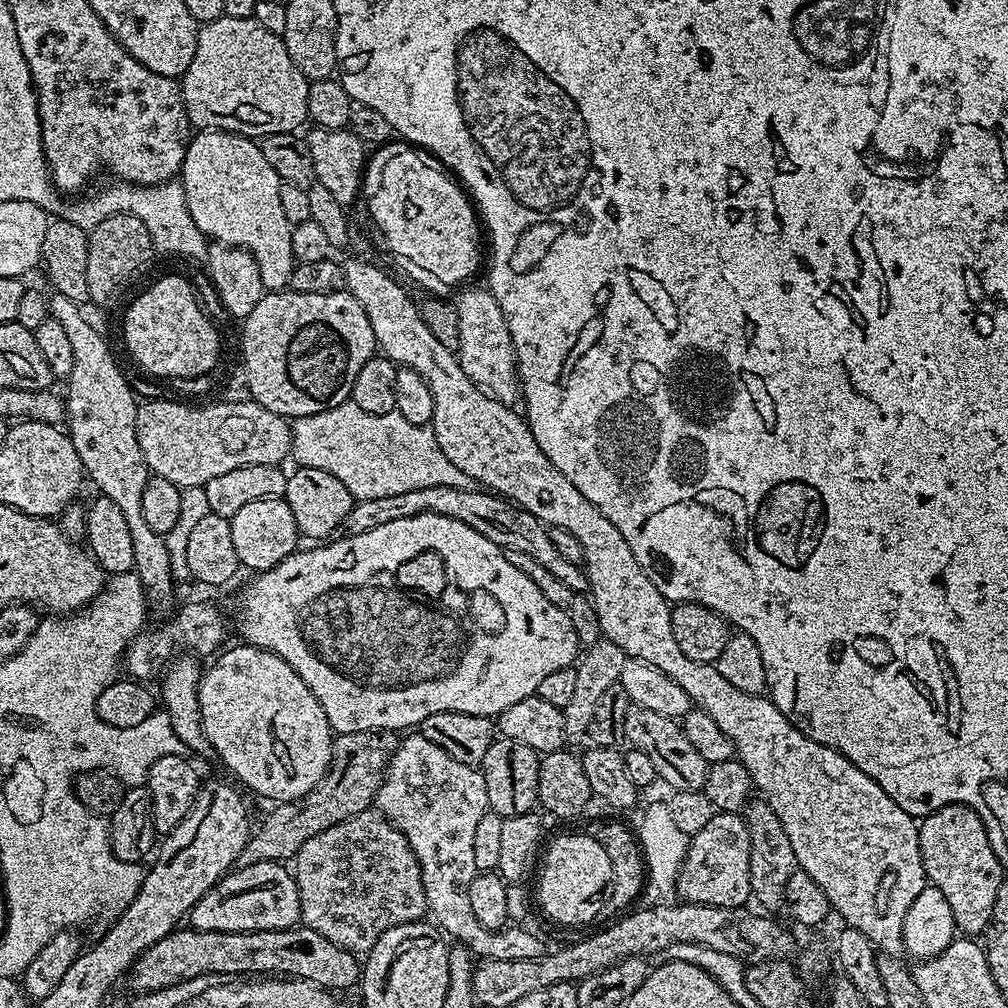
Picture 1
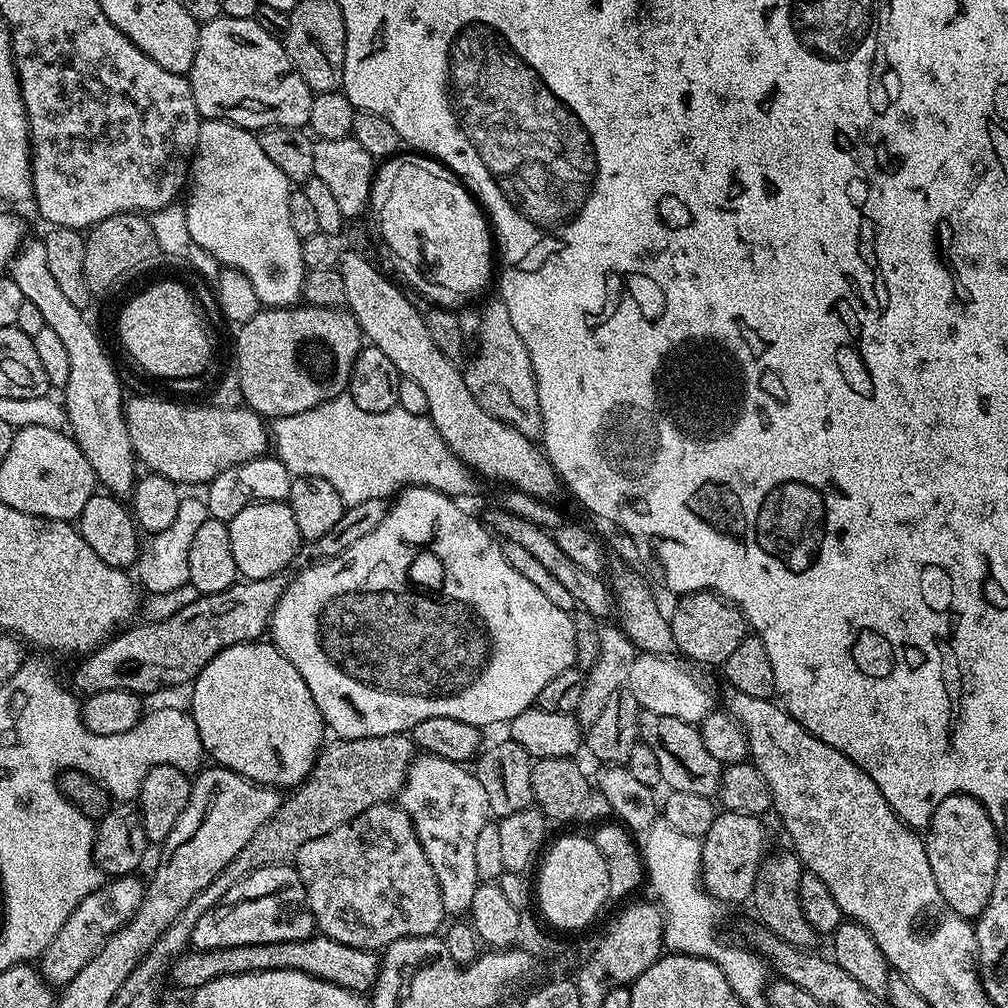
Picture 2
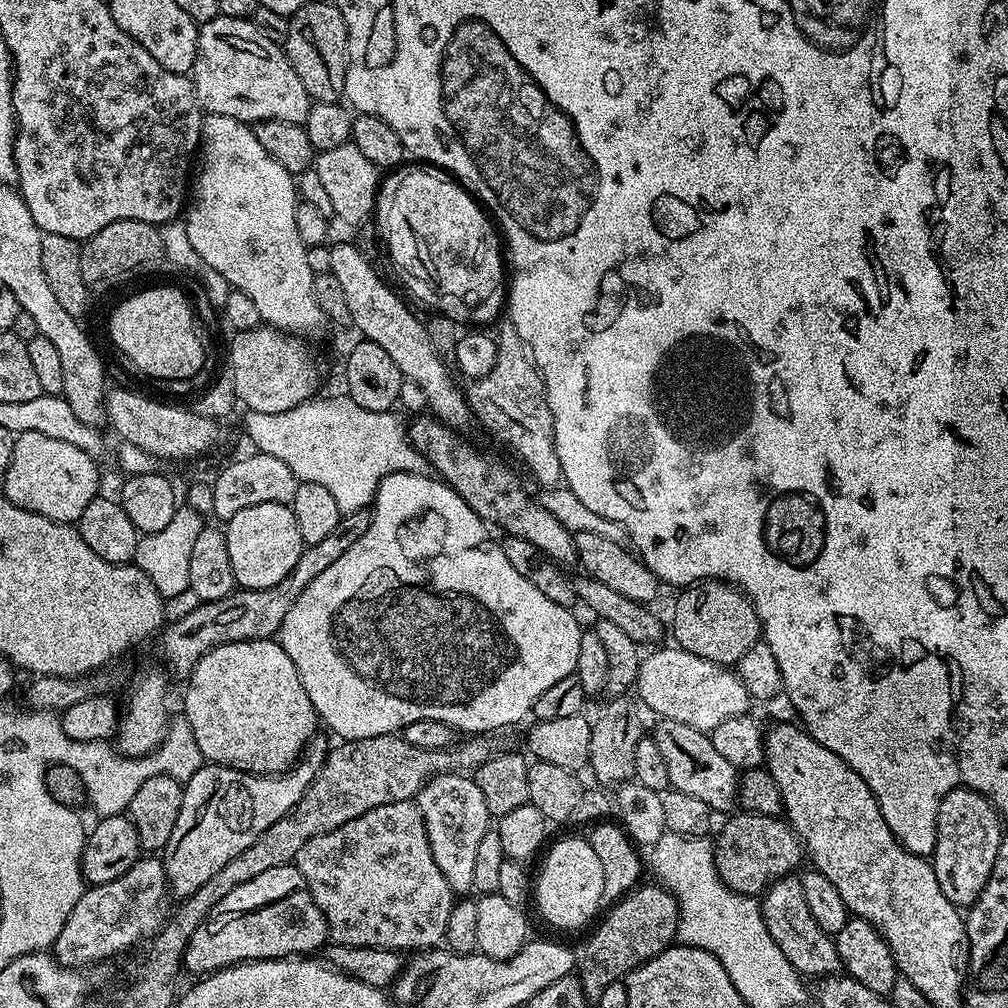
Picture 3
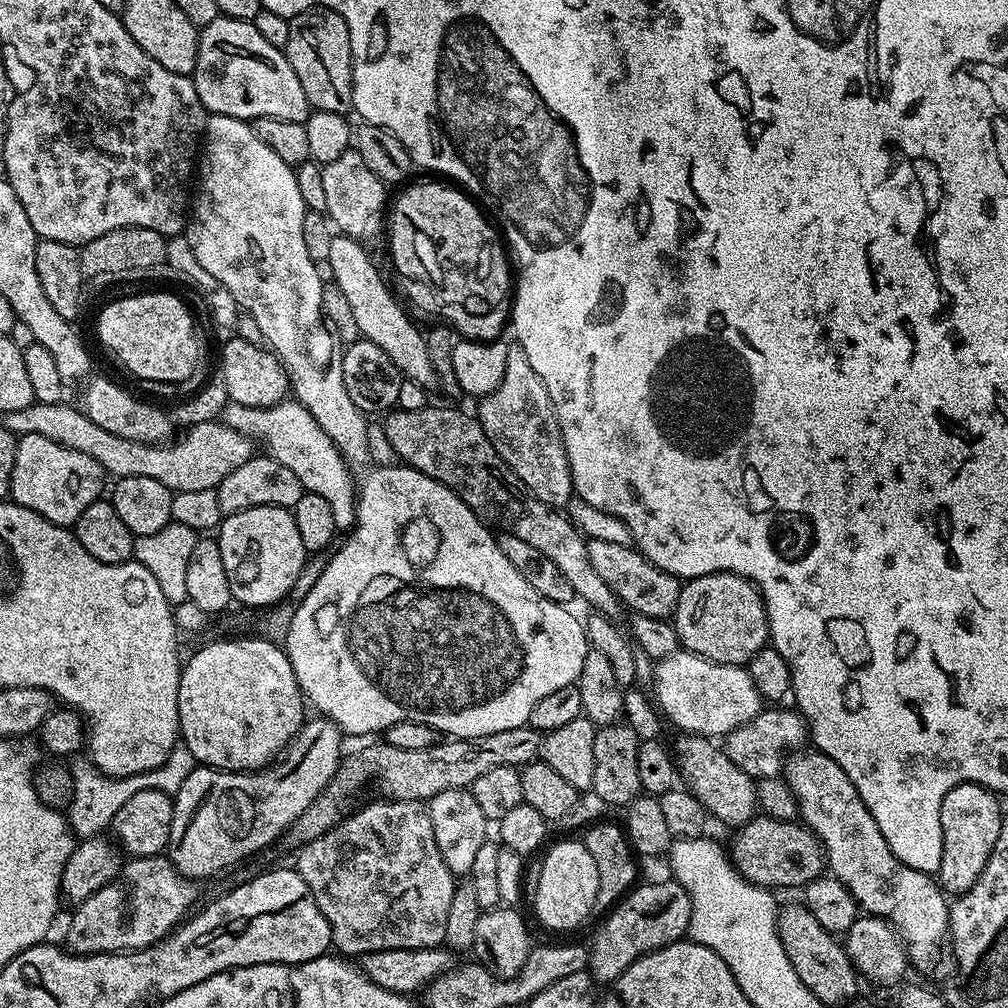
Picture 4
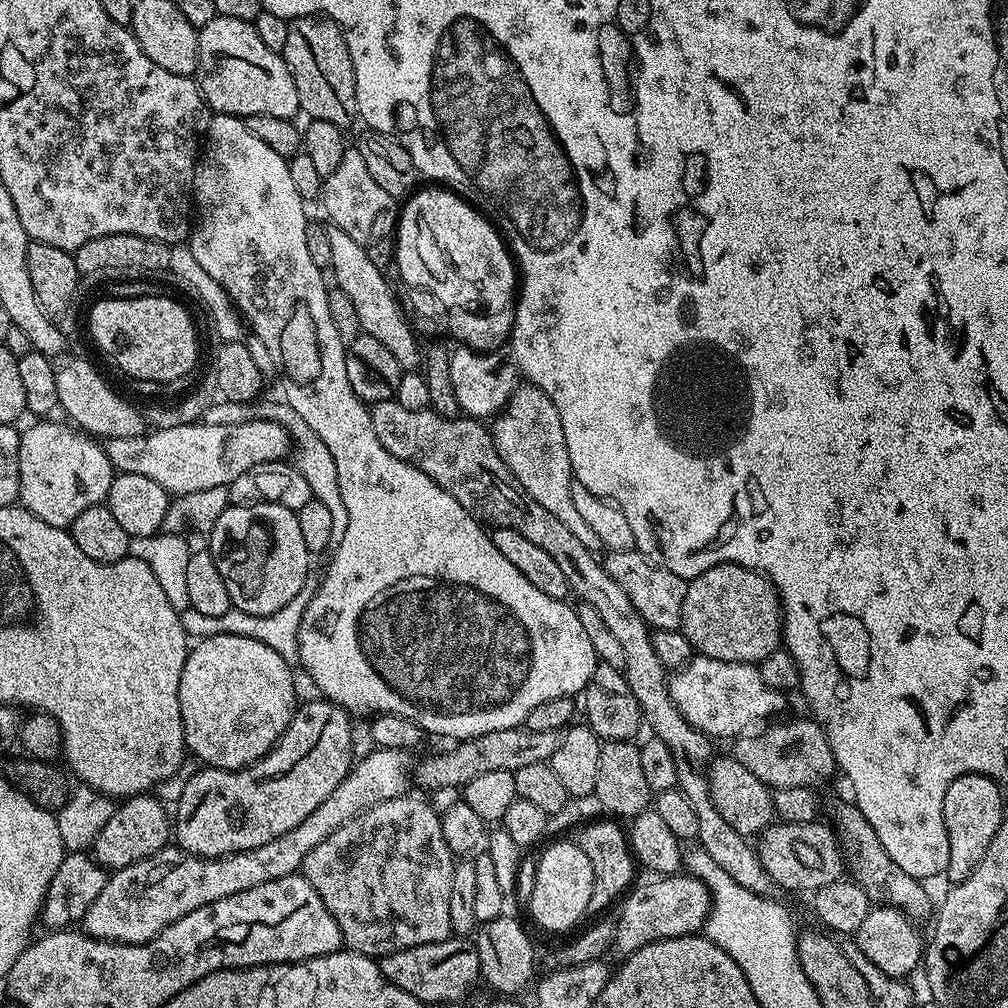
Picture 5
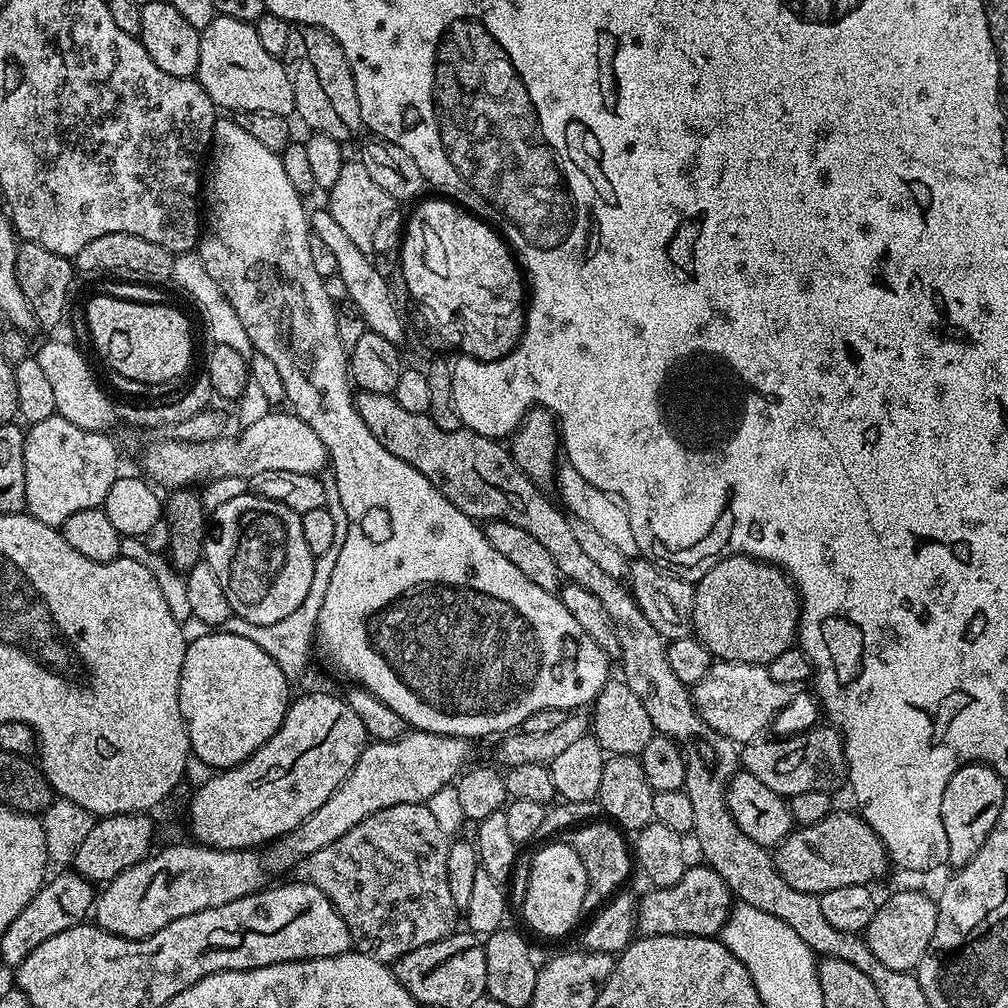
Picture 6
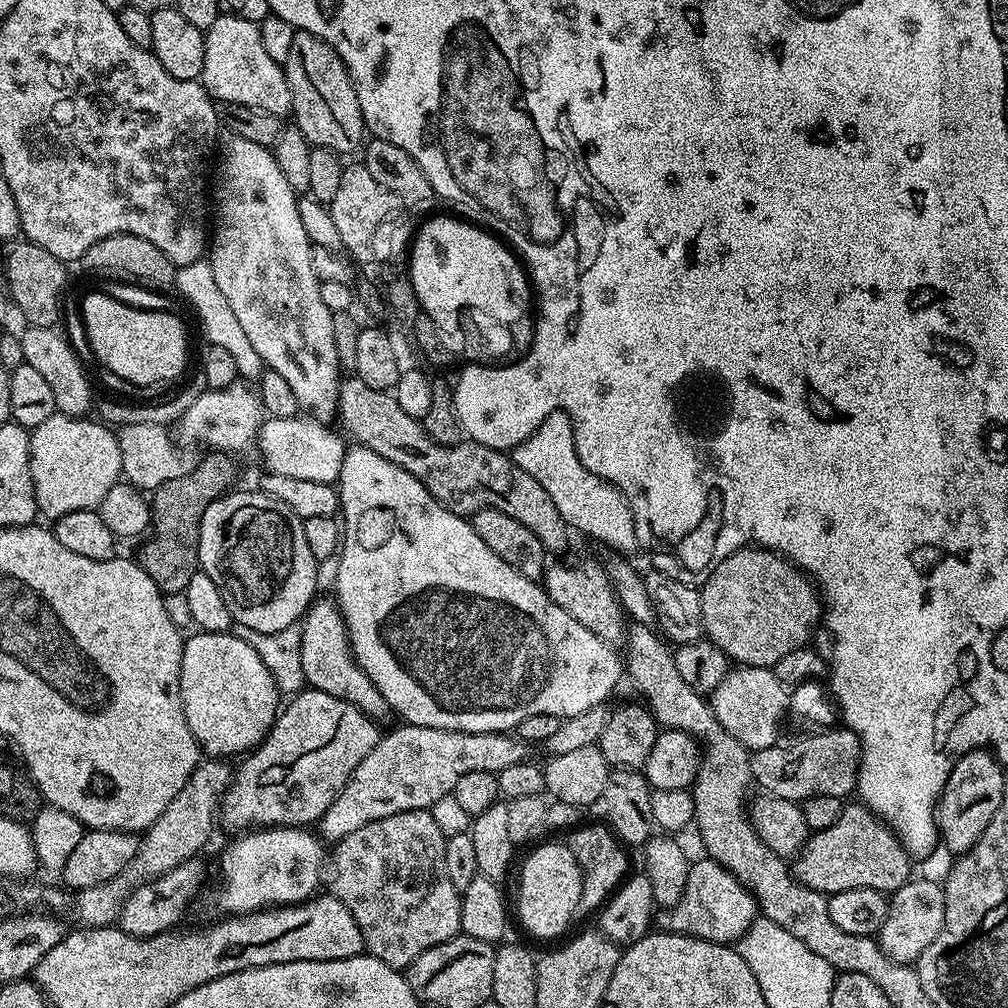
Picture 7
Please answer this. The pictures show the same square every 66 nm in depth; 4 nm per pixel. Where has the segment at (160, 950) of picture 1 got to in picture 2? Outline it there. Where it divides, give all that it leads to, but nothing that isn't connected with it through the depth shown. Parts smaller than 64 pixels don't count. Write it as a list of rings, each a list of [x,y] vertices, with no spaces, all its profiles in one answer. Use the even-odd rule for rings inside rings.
[[[313,934],[305,940],[278,942],[277,944],[259,944],[258,946],[230,946],[215,948],[209,952],[187,950],[175,957],[170,964],[170,980],[180,988],[195,990],[206,982],[223,976],[237,976],[247,972],[265,972],[266,970],[298,970],[342,986],[351,992],[371,993],[380,973],[380,956],[371,948],[355,948],[323,934]]]

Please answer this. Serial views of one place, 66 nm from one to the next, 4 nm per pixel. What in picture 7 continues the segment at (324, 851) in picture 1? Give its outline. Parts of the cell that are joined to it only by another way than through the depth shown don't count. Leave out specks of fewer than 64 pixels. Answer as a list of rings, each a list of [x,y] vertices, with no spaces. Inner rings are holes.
[[[419,808],[418,810],[410,810],[402,814],[390,814],[390,818],[378,818],[374,822],[366,822],[366,826],[354,830],[354,834],[346,834],[346,838],[335,841],[333,850],[326,860],[326,888],[334,898],[338,898],[338,902],[342,902],[342,906],[346,906],[346,910],[350,910],[350,914],[354,918],[354,922],[358,922],[358,930],[364,939],[364,947],[367,955],[378,958],[382,962],[386,962],[386,966],[397,970],[406,970],[414,962],[414,958],[418,958],[418,954],[422,954],[422,950],[430,950],[430,946],[438,946],[442,942],[454,939],[455,936],[461,935],[460,931],[460,898],[461,889],[454,886],[454,882],[450,882],[450,877],[446,875],[446,846],[444,845],[446,837],[442,830],[438,828],[438,823],[434,822],[431,811],[427,808]]]

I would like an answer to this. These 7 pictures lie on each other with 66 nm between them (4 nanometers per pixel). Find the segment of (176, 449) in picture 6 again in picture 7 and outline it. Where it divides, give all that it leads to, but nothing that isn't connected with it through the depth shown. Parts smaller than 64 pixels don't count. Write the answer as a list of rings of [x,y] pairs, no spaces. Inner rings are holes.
[[[297,414],[290,418],[273,416],[265,419],[260,426],[259,448],[268,472],[335,485],[340,479],[346,444],[343,444],[339,436],[331,432],[321,421]]]

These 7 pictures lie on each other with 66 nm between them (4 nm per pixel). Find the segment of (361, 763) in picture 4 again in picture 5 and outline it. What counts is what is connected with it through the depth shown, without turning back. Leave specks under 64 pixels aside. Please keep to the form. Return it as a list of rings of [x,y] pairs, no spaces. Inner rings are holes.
[[[527,726],[494,730],[481,736],[473,736],[471,740],[459,741],[449,752],[440,752],[430,756],[414,768],[415,787],[426,788],[429,793],[440,787],[459,789],[470,778],[478,778],[478,774],[486,774],[489,770],[506,770],[517,772],[522,766],[534,766],[551,761],[554,750],[560,745],[560,732],[550,730],[530,730]]]

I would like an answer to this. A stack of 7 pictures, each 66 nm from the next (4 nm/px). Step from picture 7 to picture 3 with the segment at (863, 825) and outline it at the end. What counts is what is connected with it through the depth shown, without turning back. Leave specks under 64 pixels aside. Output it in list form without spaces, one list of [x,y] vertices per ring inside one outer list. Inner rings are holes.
[[[740,810],[725,820],[728,821],[721,826],[720,833],[719,828],[715,833],[714,851],[718,874],[731,892],[759,897],[773,880],[793,875],[796,867],[805,863],[806,849],[792,825],[783,819]]]

